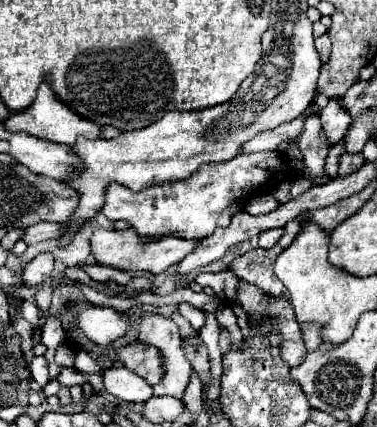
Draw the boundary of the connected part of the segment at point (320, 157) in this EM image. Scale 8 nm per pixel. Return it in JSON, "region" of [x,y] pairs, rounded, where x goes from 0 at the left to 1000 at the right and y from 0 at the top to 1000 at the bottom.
{"region":[[[817,265],[812,269],[806,307],[801,307],[801,316],[790,321],[785,335],[790,335],[790,344],[806,363],[806,377],[812,377],[812,396],[801,405],[812,405],[817,415],[833,415],[838,429],[865,424],[854,415],[854,400],[859,400],[859,372],[870,363],[875,340],[865,330],[865,311],[854,307],[844,265]]]}

